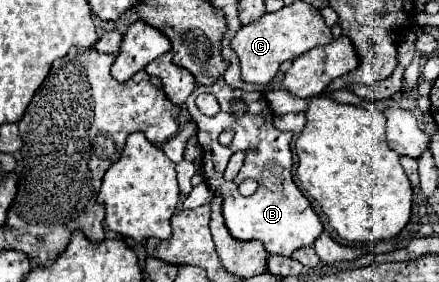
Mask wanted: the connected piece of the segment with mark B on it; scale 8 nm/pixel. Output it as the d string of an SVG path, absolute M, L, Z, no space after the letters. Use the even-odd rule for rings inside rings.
M220 78L212 86L196 86L196 90L186 100L186 108L188 108L190 116L194 118L194 122L198 124L198 142L204 150L204 154L202 154L204 178L206 178L206 184L212 190L218 190L222 196L222 216L224 216L224 224L226 224L228 232L242 242L260 240L266 246L268 254L278 254L278 256L292 256L294 250L312 246L318 240L318 236L322 234L324 226L322 226L318 214L312 210L308 198L298 190L298 186L292 180L292 164L294 164L292 150L290 150L292 134L280 132L274 128L272 110L268 106L264 94L234 90ZM200 92L210 92L218 98L220 108L222 108L220 114L210 118L198 110L194 100ZM234 100L242 100L246 104L246 112L240 118L234 116L234 112L232 112ZM228 128L232 128L236 134L234 134L234 140L230 142L230 146L222 146L218 142L218 134ZM238 150L246 152L244 166L240 168L238 176L234 178L234 184L224 184L224 168L226 168L230 156ZM244 178L254 178L258 182L258 192L254 192L250 198L244 198L238 192L238 184Z

